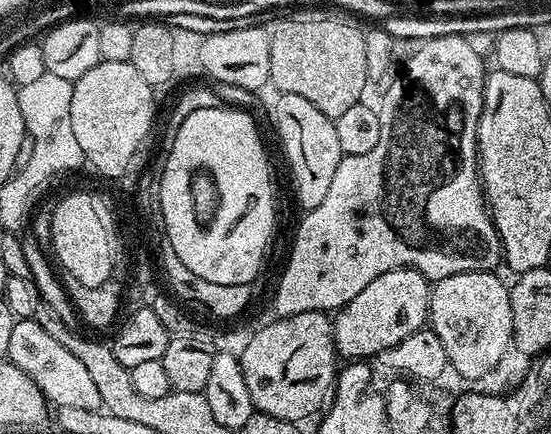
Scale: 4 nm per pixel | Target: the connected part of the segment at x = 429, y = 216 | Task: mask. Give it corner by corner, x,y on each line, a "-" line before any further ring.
443,35
437,39
426,39
408,59
404,72
396,80
389,82
383,88
384,100
378,103
380,112
380,128
378,129
378,145
361,155
344,155
338,169
334,169
334,177
330,180
330,190
322,205
312,211
304,211
304,220
296,231
296,240
292,243
292,252
288,255
288,264
280,275
280,284
276,287
276,312
280,317
287,317
294,313
307,311
335,312
347,305
351,299
358,297
374,277
382,277
382,273
393,271
399,267
413,267
422,273
429,281
437,281
446,277
453,277
460,273
474,273
475,271
489,271
501,266
502,248
500,235
492,224
490,208
484,198
484,189
480,181
480,165
476,153
476,130
480,124
482,105
484,104
484,81
486,66
484,59
476,52
471,38
463,35

